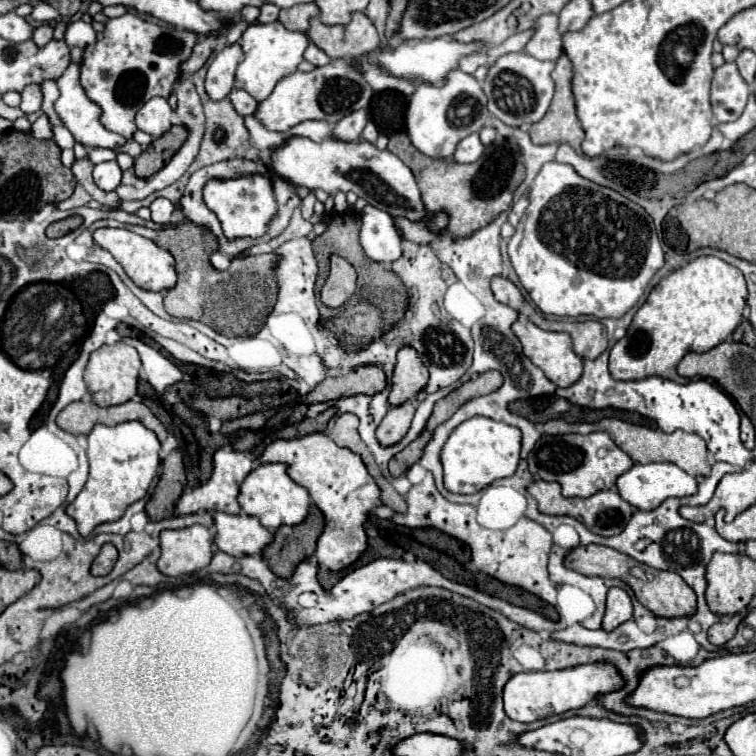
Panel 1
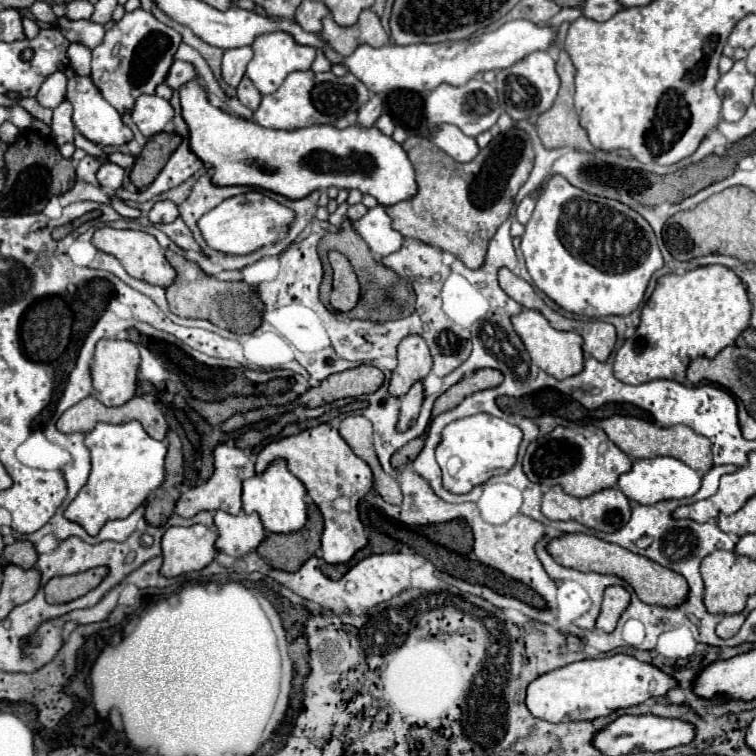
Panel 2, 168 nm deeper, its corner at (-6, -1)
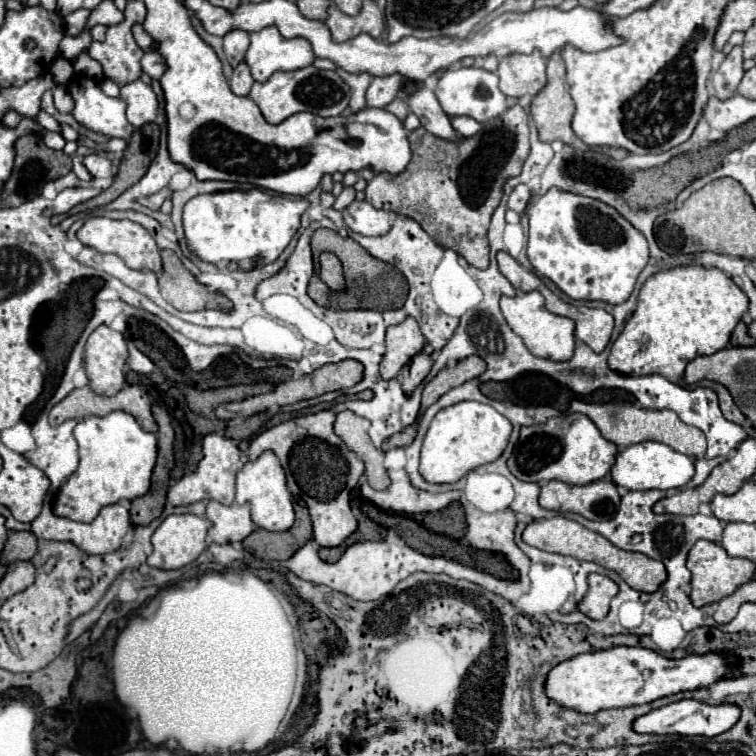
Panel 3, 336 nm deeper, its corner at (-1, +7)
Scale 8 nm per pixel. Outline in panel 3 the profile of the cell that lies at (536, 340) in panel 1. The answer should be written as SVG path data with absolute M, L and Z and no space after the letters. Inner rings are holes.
M534 290L534 292L518 292L514 298L502 296L500 308L502 308L502 314L504 314L506 322L510 324L510 328L524 340L526 348L534 356L546 358L546 360L556 360L556 362L564 362L564 360L572 358L574 346L576 346L576 338L574 338L576 324L570 318L556 316L556 314L550 314L548 310L544 310L542 294L538 294Z

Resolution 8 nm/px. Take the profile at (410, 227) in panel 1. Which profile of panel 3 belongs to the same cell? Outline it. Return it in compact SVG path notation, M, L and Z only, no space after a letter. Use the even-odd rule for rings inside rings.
M512 106L498 120L486 122L480 134L466 142L450 144L434 138L422 126L408 136L412 160L398 176L378 174L366 186L366 202L378 210L418 222L434 242L450 248L476 268L488 266L488 224L502 198L502 186L510 176L516 176L520 162L530 152L528 116L522 106Z

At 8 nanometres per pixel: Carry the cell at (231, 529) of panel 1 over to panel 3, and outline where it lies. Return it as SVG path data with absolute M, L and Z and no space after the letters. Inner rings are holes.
M216 500L208 502L206 516L212 522L212 528L208 530L208 536L216 544L232 544L244 540L252 530L254 524L250 520L250 506L230 504L224 506Z

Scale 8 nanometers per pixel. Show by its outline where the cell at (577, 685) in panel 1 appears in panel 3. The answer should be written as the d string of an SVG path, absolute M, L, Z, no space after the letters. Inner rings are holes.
M614 646L608 650L578 654L556 664L546 676L544 692L562 708L582 714L596 714L608 708L646 704L676 692L710 686L730 672L730 662L734 662L734 658L726 654L692 654L680 660L670 660L646 648Z

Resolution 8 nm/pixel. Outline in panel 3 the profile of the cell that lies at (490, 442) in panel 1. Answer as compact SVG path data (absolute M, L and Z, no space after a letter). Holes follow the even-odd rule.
M458 402L454 406L448 406L434 416L426 432L420 454L420 474L432 484L458 482L470 470L500 458L508 444L510 434L512 434L510 420L488 404Z

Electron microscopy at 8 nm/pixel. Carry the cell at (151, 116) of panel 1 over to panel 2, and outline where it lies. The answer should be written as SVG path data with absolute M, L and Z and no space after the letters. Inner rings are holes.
M141 94L135 100L135 106L131 110L131 118L141 130L145 138L151 138L153 134L163 132L165 124L173 120L173 108L165 98L159 98L155 94Z

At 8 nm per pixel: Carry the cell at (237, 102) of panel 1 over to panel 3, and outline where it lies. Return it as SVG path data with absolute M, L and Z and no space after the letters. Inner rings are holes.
M240 62L236 68L234 68L234 74L230 78L230 88L234 94L238 96L248 96L250 92L250 86L254 84L254 78L250 74L250 68L246 66L246 62Z

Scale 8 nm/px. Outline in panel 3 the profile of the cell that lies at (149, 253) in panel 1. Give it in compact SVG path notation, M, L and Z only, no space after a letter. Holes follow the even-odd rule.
M88 218L86 224L78 230L78 240L98 252L110 252L120 256L126 266L134 268L134 270L152 270L152 272L162 272L162 260L160 260L160 250L154 242L154 238L150 236L150 232L132 222L132 220L110 220L110 218Z

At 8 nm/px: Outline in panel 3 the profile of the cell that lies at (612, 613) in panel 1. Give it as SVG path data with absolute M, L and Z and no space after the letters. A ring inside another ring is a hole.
M590 574L588 584L588 594L578 604L578 610L592 620L602 620L610 610L610 600L618 594L618 586L614 580L602 574Z

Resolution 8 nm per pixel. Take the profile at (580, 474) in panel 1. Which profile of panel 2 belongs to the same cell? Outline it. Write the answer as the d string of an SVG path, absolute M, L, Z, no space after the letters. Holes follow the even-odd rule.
M591 424L557 426L553 432L539 436L535 442L529 444L523 458L523 470L535 484L563 486L567 494L585 498L599 490L613 488L617 484L617 478L631 470L631 460L607 438L607 434L603 434L603 430Z

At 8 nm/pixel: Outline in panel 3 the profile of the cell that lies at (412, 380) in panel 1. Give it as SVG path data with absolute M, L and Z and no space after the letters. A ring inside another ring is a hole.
M406 318L398 326L390 326L386 332L386 354L380 362L380 374L384 380L392 380L398 372L426 346L424 334L414 318Z

